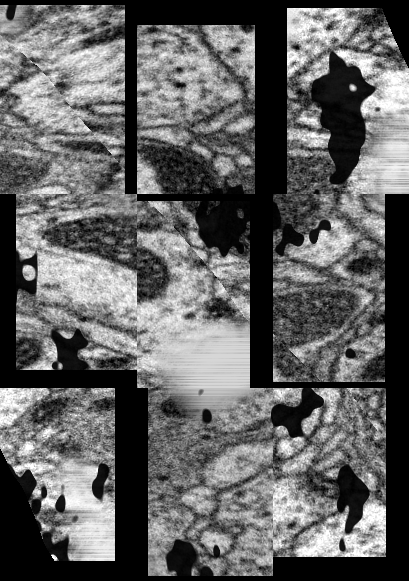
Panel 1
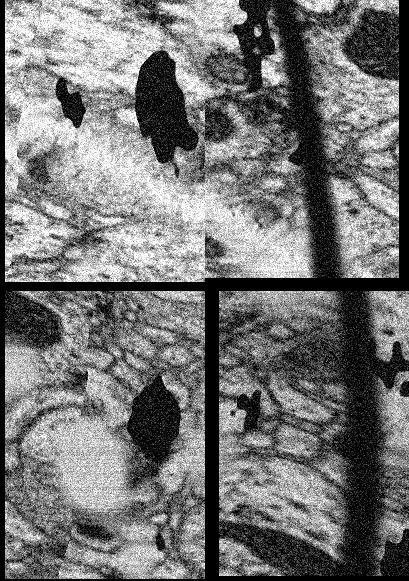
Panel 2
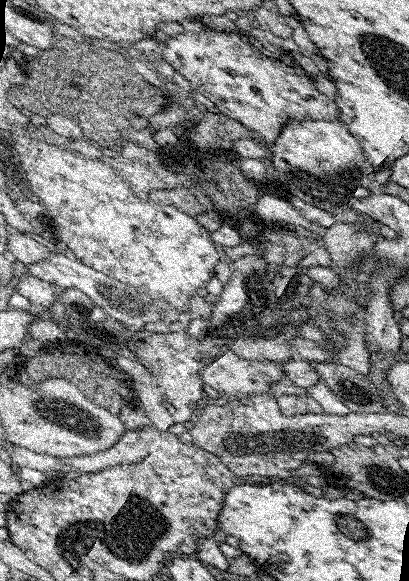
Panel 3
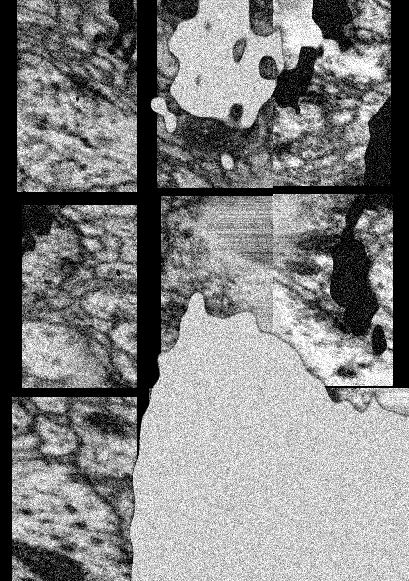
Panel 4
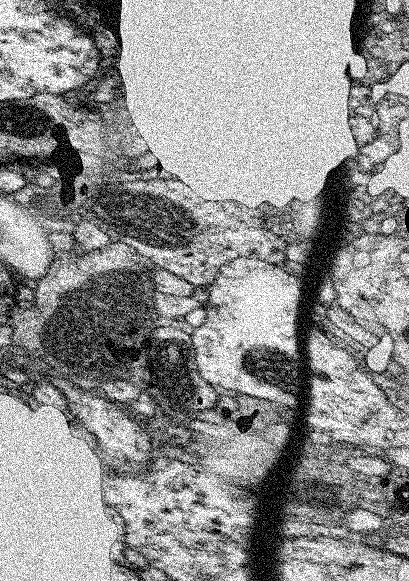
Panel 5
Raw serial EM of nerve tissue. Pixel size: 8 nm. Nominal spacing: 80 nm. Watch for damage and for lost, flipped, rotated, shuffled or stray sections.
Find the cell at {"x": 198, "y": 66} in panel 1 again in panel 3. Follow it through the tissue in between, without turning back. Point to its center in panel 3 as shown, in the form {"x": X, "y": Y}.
{"x": 257, "y": 84}

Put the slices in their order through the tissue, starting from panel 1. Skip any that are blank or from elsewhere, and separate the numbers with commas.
1, 5, 4, 2, 3

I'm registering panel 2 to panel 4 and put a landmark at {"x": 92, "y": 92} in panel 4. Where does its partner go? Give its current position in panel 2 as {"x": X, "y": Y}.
{"x": 400, "y": 511}

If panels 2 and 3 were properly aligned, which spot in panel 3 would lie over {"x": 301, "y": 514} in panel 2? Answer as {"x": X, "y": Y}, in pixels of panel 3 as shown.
{"x": 397, "y": 123}

